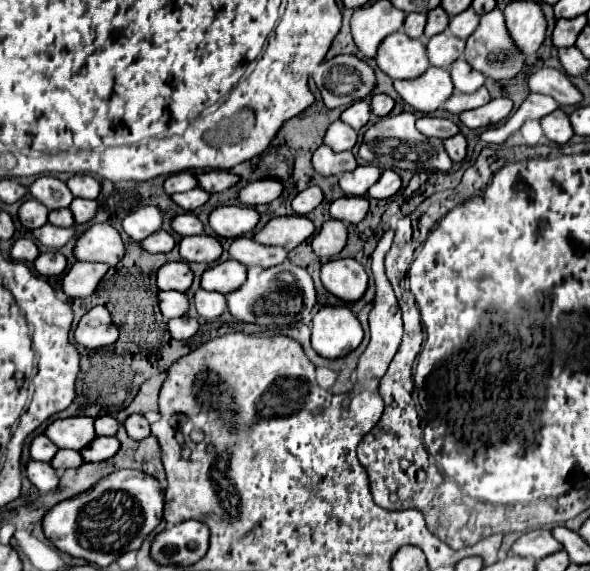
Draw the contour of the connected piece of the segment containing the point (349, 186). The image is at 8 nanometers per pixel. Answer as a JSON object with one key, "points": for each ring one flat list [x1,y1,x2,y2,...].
{"points":[[358,165,340,177,340,187,346,195,366,195,366,191,378,181,380,169,374,165]]}

